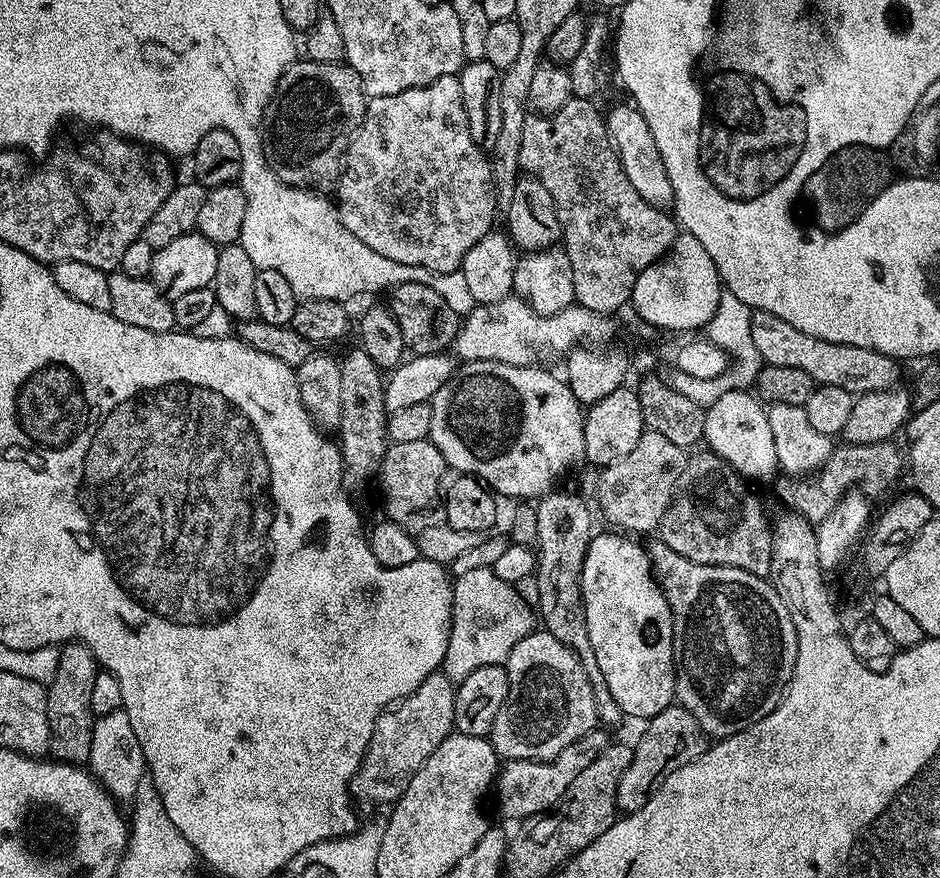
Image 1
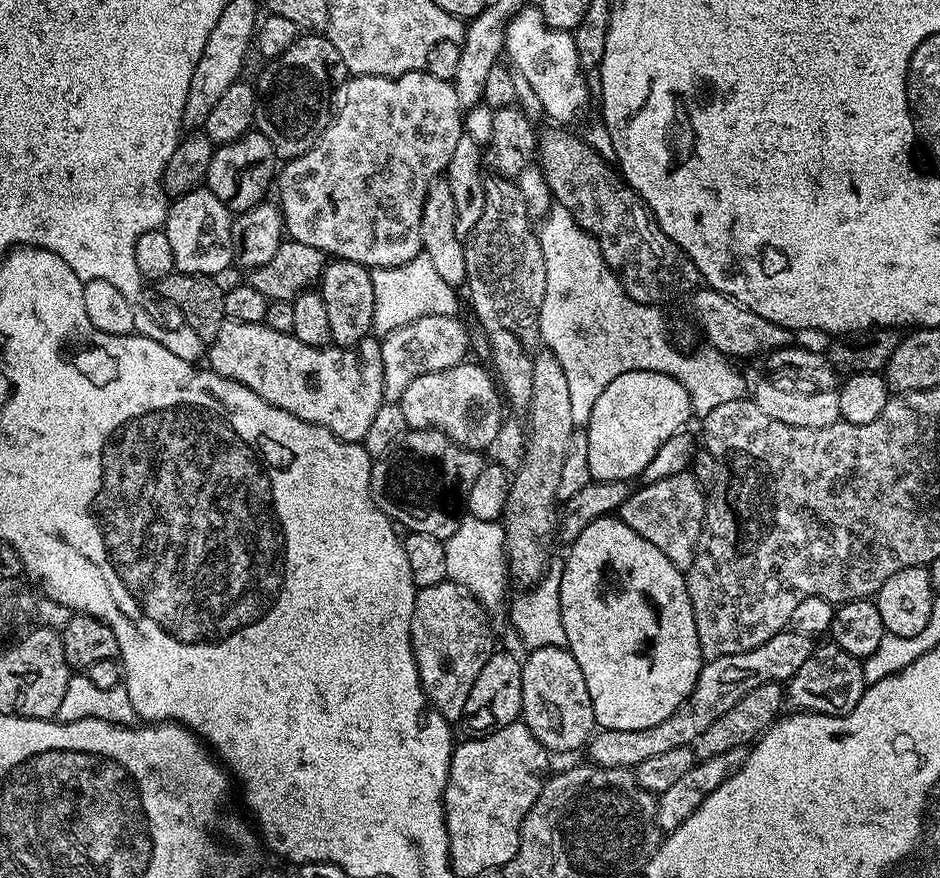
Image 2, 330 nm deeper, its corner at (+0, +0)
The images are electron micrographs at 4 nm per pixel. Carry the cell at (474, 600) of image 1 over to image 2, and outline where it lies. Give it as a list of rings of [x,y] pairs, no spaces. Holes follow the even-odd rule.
[[[468,516],[461,519],[460,525],[454,530],[454,534],[444,541],[444,553],[446,554],[446,577],[452,583],[462,586],[475,600],[484,607],[489,614],[505,611],[506,601],[509,599],[510,577],[508,574],[508,553],[504,550],[504,526],[503,523],[491,520],[482,522],[482,518]]]

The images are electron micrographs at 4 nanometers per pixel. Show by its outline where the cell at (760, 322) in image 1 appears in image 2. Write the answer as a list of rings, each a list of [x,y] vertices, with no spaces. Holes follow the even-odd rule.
[[[707,286],[693,291],[692,316],[696,319],[698,327],[704,331],[704,336],[709,345],[729,358],[736,356],[756,356],[776,352],[780,348],[789,347],[793,343],[793,329],[783,328],[758,314],[754,310],[744,308],[737,300],[731,300],[726,294],[716,292]]]

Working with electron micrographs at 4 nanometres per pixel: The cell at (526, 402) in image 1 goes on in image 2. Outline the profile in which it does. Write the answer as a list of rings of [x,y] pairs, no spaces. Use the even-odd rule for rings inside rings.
[[[461,362],[449,368],[443,368],[437,372],[422,374],[418,378],[414,378],[410,382],[410,386],[406,386],[406,390],[398,403],[402,406],[402,414],[406,417],[409,429],[438,428],[464,448],[488,450],[491,449],[493,442],[495,442],[500,424],[506,419],[506,412],[500,409],[502,396],[498,391],[498,384],[493,373],[487,367],[485,367],[486,369],[479,368],[476,364],[468,363]]]

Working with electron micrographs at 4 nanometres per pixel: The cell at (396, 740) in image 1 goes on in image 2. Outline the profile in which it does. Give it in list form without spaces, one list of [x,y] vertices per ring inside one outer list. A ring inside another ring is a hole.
[[[444,579],[441,584],[426,586],[416,593],[414,614],[410,618],[410,634],[412,635],[412,653],[418,666],[418,678],[424,688],[427,703],[443,714],[449,722],[456,722],[463,717],[466,710],[466,698],[474,687],[482,666],[491,658],[494,645],[488,635],[492,628],[488,625],[489,613],[462,586]]]

